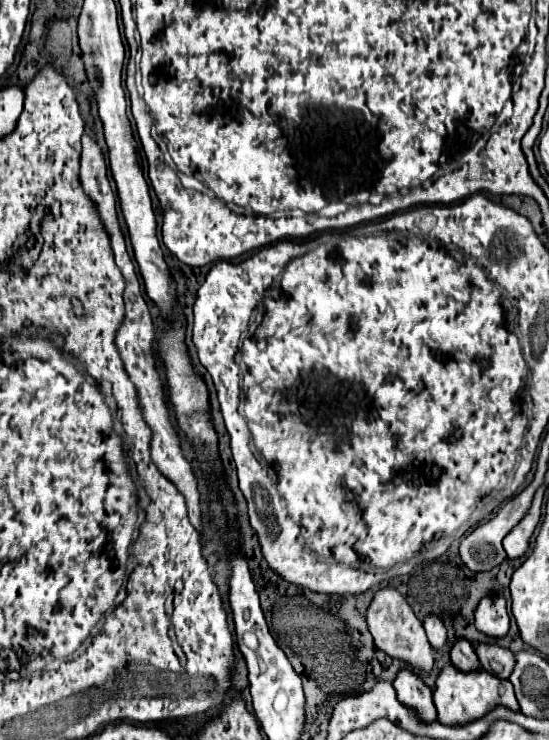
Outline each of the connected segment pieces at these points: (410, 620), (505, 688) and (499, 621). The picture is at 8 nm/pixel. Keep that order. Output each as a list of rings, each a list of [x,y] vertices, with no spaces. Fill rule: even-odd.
[[[391,586],[381,588],[375,592],[373,602],[367,608],[367,624],[369,624],[369,632],[373,634],[375,646],[383,652],[387,652],[389,656],[401,658],[409,664],[415,664],[421,670],[431,670],[433,666],[433,650],[429,646],[429,640],[425,636],[423,624],[421,620],[417,620],[417,616],[413,614],[411,606],[407,604],[407,600]]]
[[[451,664],[443,666],[441,672],[435,678],[433,702],[437,706],[437,718],[441,718],[443,724],[463,724],[463,722],[471,722],[475,718],[481,718],[495,704],[505,704],[511,710],[519,710],[517,698],[513,694],[513,684],[509,680],[497,678],[497,676],[489,674],[483,668],[477,668],[477,670],[469,672],[469,674],[465,674],[465,672],[457,670]]]
[[[489,592],[481,598],[475,610],[475,626],[479,632],[493,638],[501,638],[509,632],[507,600],[503,594]]]

